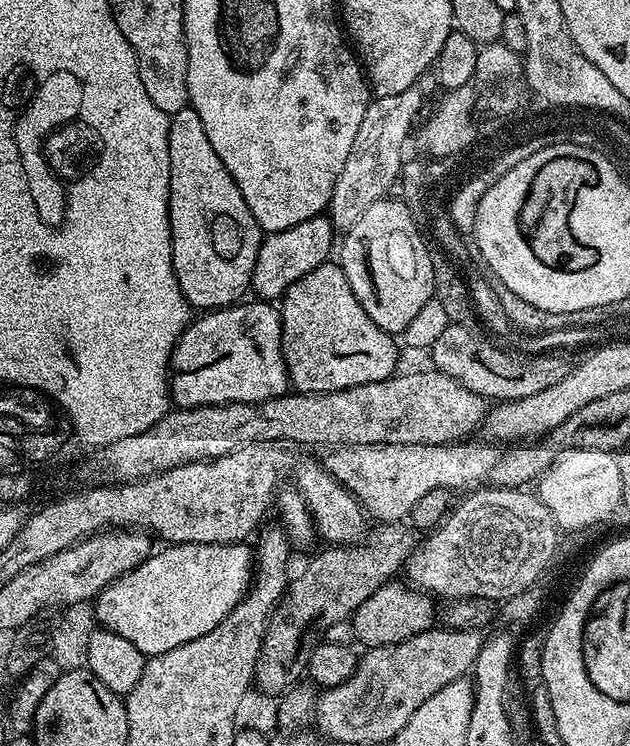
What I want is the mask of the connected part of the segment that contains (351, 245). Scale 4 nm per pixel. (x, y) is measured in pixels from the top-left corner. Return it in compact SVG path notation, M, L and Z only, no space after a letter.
M385 198L374 202L374 206L370 206L370 210L366 210L366 214L362 214L362 218L358 218L358 222L354 222L354 226L343 233L342 239L338 244L338 256L340 252L338 263L346 274L346 282L350 282L350 290L354 294L354 298L358 298L362 310L366 310L366 314L370 314L370 320L374 322L374 326L378 326L384 332L403 334L406 326L410 326L410 321L417 316L418 310L422 310L422 306L426 306L426 302L430 302L435 297L434 266L432 265L432 252L430 251L430 247L428 248L429 241L426 239L426 236L426 241L424 241L424 236L420 233L420 228L416 225L415 218L412 217L412 213L414 213L413 209L405 204L403 199L392 199L393 198Z

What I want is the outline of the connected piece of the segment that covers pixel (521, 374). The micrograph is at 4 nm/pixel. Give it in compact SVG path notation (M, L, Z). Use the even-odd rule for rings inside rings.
M448 324L438 342L430 349L430 356L435 371L444 372L450 378L462 382L466 390L474 390L474 394L483 396L488 402L503 402L530 398L530 394L538 394L538 390L547 390L554 382L562 382L570 374L574 365L573 358L553 350L543 354L511 356L500 348L495 348L487 335L479 336L479 331L463 328L457 324Z

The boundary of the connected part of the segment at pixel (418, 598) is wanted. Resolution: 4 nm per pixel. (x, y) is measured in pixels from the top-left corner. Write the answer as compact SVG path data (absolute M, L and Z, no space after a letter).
M389 582L374 590L374 594L370 594L370 598L366 598L366 602L362 602L362 606L358 606L358 610L350 617L355 639L359 643L364 643L365 649L390 646L406 638L414 638L418 634L427 632L433 627L435 620L432 619L435 616L437 619L438 610L436 614L436 608L432 605L434 600L429 593L421 592L420 589L404 582L396 583Z

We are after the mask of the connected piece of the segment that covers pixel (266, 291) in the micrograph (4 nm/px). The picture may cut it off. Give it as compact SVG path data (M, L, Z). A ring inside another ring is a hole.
M321 214L314 218L306 218L306 222L298 222L298 226L290 226L290 230L273 232L265 235L260 241L258 258L252 271L251 291L257 292L259 299L264 302L276 302L284 295L284 291L298 278L310 274L318 266L329 263L334 245L338 240L337 229L333 228L327 215Z

